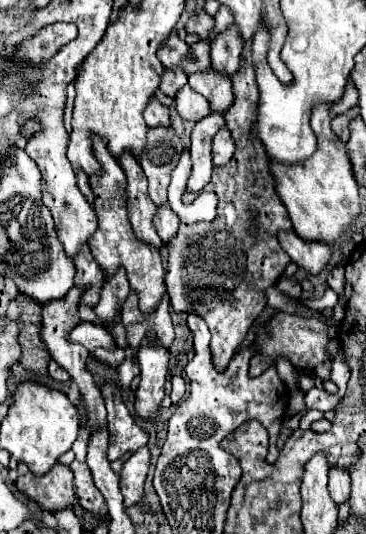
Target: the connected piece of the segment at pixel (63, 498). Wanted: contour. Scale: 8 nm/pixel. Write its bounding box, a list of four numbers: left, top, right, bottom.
[16,462,74,512]

